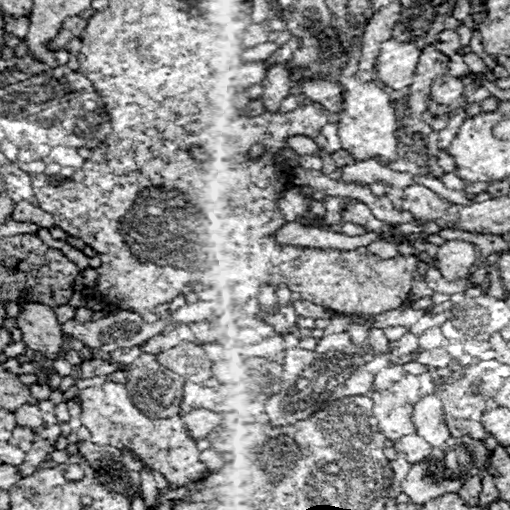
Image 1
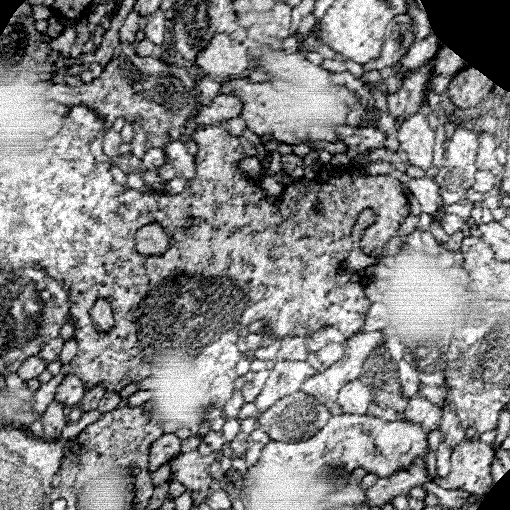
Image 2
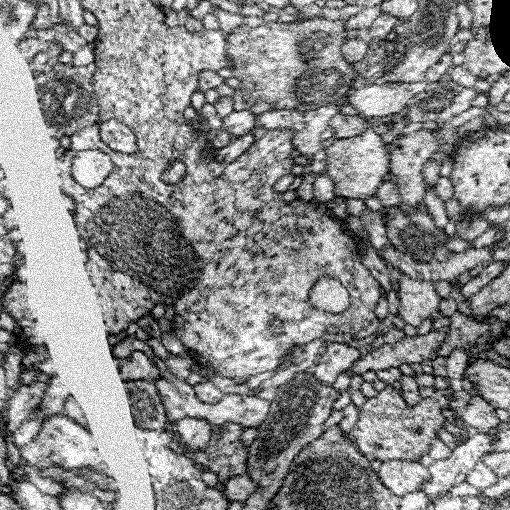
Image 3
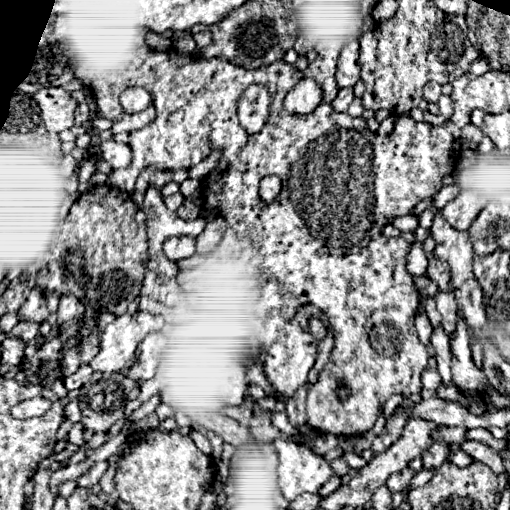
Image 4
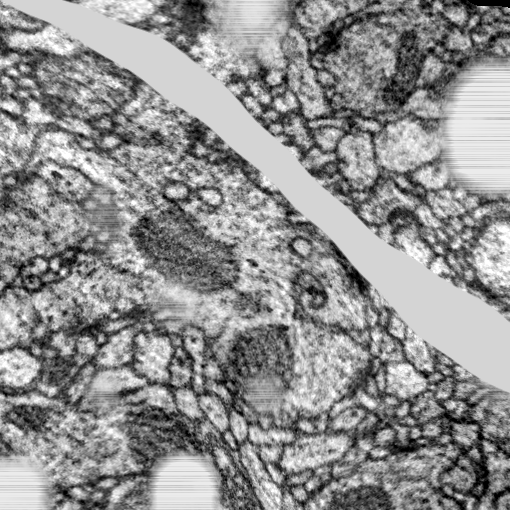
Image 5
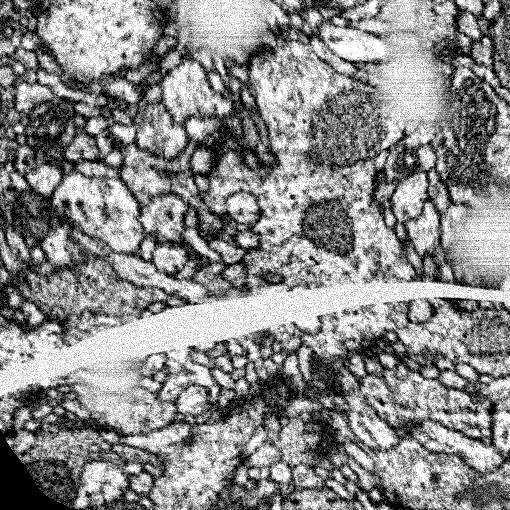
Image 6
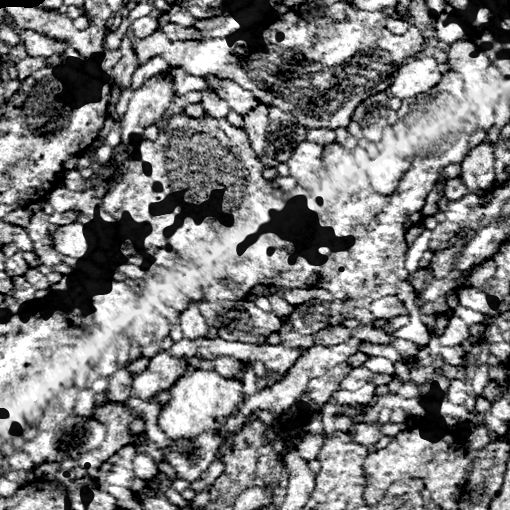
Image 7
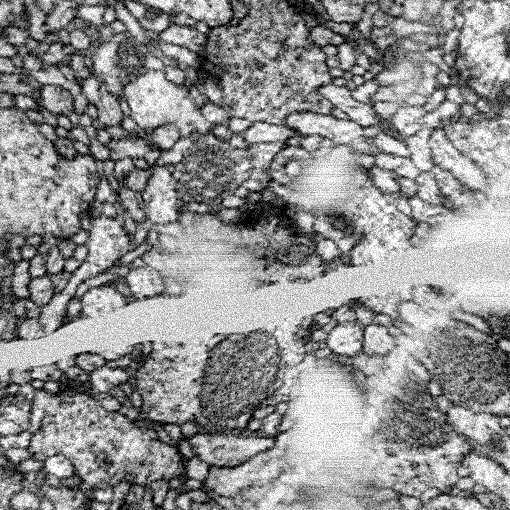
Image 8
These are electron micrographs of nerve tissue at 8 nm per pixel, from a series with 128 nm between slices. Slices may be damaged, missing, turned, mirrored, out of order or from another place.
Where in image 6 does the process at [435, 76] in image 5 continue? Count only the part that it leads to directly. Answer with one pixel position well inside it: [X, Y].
[59, 246]

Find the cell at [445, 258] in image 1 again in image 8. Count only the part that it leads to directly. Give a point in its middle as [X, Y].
[101, 307]

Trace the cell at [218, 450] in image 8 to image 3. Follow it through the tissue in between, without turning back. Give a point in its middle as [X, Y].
[411, 350]

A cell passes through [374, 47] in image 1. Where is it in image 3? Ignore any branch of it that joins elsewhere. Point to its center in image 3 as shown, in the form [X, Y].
[310, 122]

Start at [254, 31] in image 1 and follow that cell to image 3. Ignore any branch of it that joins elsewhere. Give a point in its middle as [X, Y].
[209, 80]

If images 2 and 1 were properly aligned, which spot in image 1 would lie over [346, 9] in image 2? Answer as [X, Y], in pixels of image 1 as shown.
[497, 131]

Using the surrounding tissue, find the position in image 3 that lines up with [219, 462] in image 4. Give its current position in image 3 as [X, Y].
[448, 221]

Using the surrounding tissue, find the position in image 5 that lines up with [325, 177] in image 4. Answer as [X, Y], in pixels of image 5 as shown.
[169, 226]

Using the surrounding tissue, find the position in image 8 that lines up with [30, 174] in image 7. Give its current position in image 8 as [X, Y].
[76, 408]

